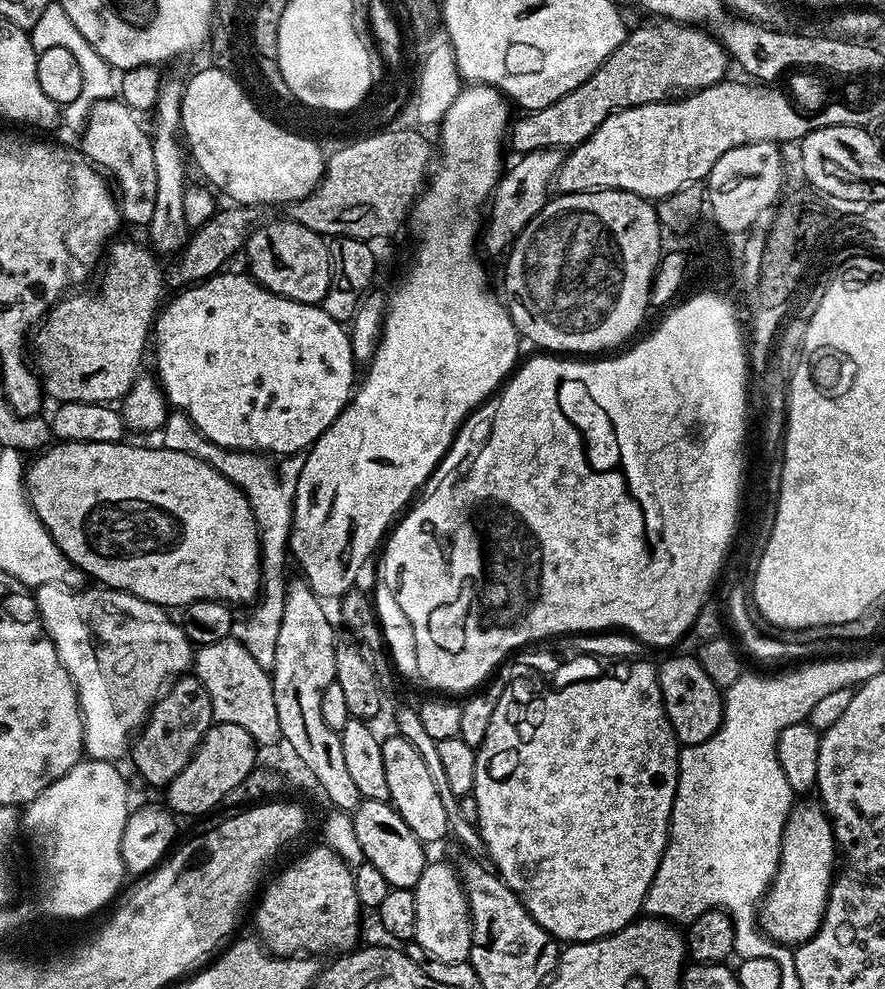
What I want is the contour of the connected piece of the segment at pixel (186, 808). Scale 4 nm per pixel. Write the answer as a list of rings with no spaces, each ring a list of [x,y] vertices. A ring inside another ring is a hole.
[[[213,723],[196,753],[186,762],[184,769],[166,785],[166,804],[177,817],[200,816],[212,807],[216,808],[225,793],[242,782],[257,767],[258,745],[250,733],[240,726]]]

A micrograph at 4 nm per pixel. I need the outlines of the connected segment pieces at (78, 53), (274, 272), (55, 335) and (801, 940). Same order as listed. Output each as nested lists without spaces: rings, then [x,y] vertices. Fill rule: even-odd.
[[[50,2],[46,6],[46,10],[42,10],[42,18],[38,18],[36,25],[30,29],[30,35],[37,53],[42,50],[50,50],[51,47],[65,47],[77,59],[78,66],[82,69],[82,91],[79,98],[76,102],[65,105],[61,109],[60,123],[54,130],[54,135],[56,135],[54,138],[57,143],[63,144],[64,147],[79,147],[92,106],[98,101],[110,100],[117,95],[118,78],[115,69],[88,45],[86,38],[82,38],[82,34],[78,34],[78,26],[74,26],[74,22],[70,22],[70,14],[66,14],[66,10],[62,10],[59,2]]]
[[[272,220],[261,228],[253,227],[244,241],[242,256],[248,259],[247,271],[252,279],[266,290],[303,304],[319,305],[326,298],[332,277],[329,245],[320,233],[295,220]]]
[[[119,240],[107,249],[100,289],[97,292],[76,292],[73,296],[68,294],[57,300],[48,309],[48,315],[39,321],[38,327],[31,333],[30,352],[31,355],[32,352],[36,355],[34,368],[42,381],[43,391],[47,395],[49,392],[53,401],[91,404],[120,402],[131,390],[136,377],[141,375],[140,359],[144,356],[144,347],[147,344],[149,347],[150,333],[162,304],[160,287],[164,284],[164,272],[156,261],[157,253],[151,247],[143,248],[132,240]]]
[[[816,802],[797,803],[789,812],[784,827],[780,865],[776,876],[760,902],[759,928],[778,944],[799,946],[806,943],[820,928],[837,864],[838,845],[827,812]]]

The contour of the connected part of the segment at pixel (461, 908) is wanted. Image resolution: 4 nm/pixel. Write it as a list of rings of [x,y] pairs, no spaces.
[[[425,863],[422,878],[418,878],[415,889],[418,902],[418,926],[415,943],[428,952],[429,957],[442,962],[468,960],[472,949],[472,919],[468,913],[468,899],[464,885],[455,867],[448,864]]]

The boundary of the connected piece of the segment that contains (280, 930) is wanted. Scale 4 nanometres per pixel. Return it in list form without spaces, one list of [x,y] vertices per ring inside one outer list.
[[[327,846],[319,847],[308,848],[297,860],[290,861],[272,881],[269,879],[263,885],[255,901],[255,935],[273,956],[302,956],[317,954],[316,952],[343,954],[357,947],[362,909],[358,902],[358,894],[354,894],[353,869],[334,850]]]

